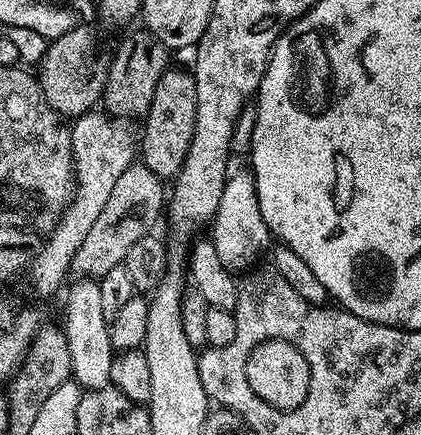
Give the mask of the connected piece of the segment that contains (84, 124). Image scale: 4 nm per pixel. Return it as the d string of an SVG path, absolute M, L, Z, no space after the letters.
M93 110L77 117L70 126L73 172L76 183L71 203L63 212L54 231L47 235L28 269L35 292L50 296L57 292L71 271L73 256L102 212L114 185L124 170L135 161L138 146L131 125L107 113Z

